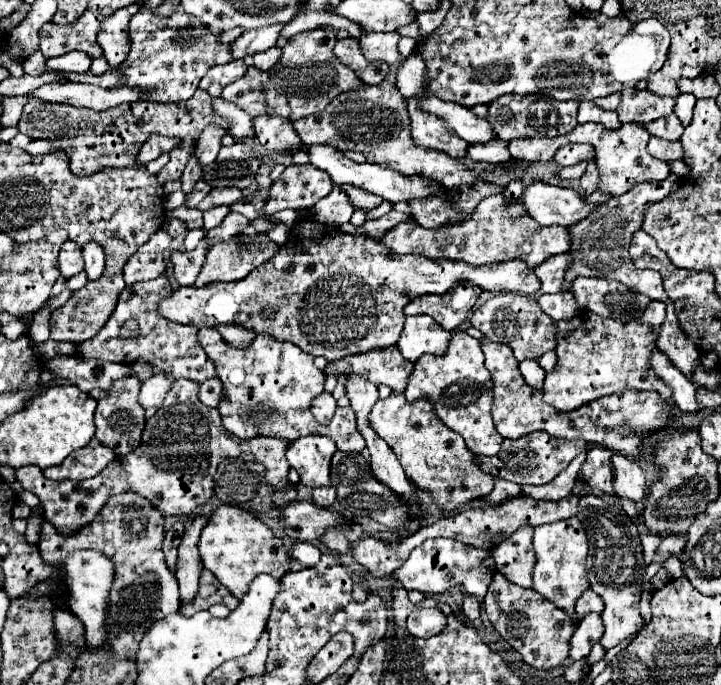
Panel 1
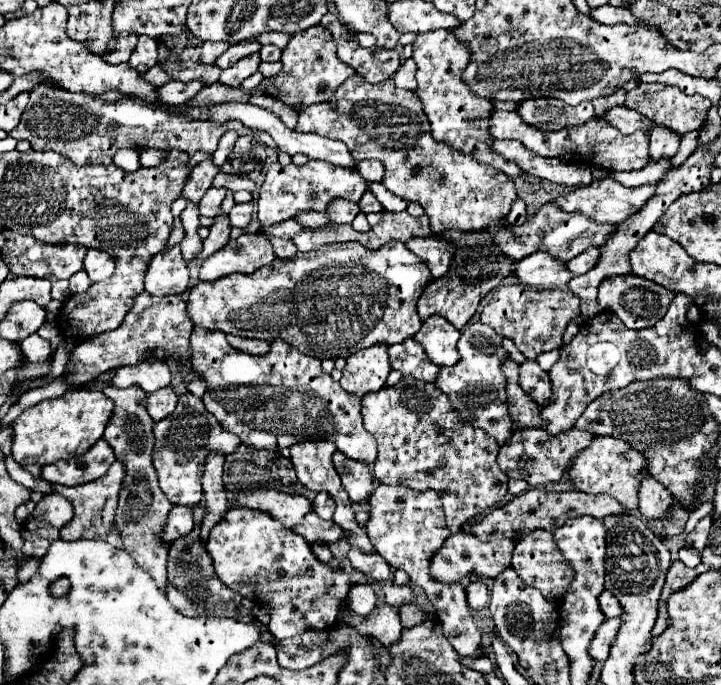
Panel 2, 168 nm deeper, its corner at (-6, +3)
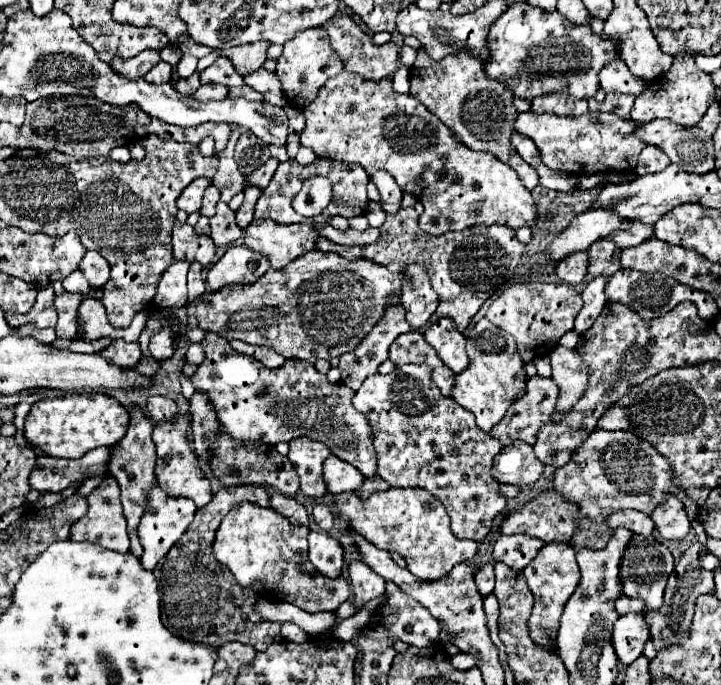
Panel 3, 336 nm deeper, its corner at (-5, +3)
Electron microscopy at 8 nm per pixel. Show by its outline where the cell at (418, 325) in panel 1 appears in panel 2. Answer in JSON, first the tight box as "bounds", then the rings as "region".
{"bounds":[414,315,460,365],"region":[[[432,315],[422,321],[420,331],[414,339],[424,347],[428,359],[436,365],[454,365],[460,355],[456,343],[460,339],[460,331],[456,331],[444,317]]]}

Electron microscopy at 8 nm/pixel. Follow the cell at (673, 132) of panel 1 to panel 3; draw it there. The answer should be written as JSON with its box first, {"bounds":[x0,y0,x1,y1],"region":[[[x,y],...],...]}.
{"bounds":[635,145,669,175],"region":[[[647,145],[641,155],[639,155],[639,163],[637,163],[637,169],[635,173],[637,175],[647,175],[647,173],[657,173],[657,171],[663,171],[667,165],[669,165],[669,157],[655,145]]]}

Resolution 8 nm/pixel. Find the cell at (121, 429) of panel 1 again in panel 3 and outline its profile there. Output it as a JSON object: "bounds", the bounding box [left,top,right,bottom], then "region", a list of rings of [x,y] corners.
{"bounds":[109,407,157,557],"region":[[[131,407],[129,429],[127,429],[125,437],[111,449],[113,457],[109,463],[109,473],[117,479],[117,483],[121,487],[121,503],[123,503],[123,513],[127,519],[127,531],[131,537],[131,553],[135,557],[141,557],[141,553],[143,553],[139,537],[137,537],[137,525],[145,511],[145,493],[157,483],[155,481],[155,457],[157,455],[155,455],[155,445],[151,441],[151,433],[153,433],[151,419],[147,419],[139,407]]]}

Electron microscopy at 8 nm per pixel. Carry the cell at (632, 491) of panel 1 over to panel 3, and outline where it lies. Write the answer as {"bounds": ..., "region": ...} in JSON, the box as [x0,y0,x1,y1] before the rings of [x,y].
{"bounds":[651,497,691,541],"region":[[[669,497],[663,505],[659,505],[651,519],[655,521],[659,535],[667,541],[681,541],[691,531],[691,521],[687,519],[687,513],[677,497]]]}

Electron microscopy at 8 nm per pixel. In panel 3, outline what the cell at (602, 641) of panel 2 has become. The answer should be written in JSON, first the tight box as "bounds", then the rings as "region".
{"bounds":[613,613,649,665],"region":[[[629,613],[617,619],[613,627],[613,647],[623,665],[633,663],[641,653],[645,643],[649,641],[649,625],[645,615]]]}

